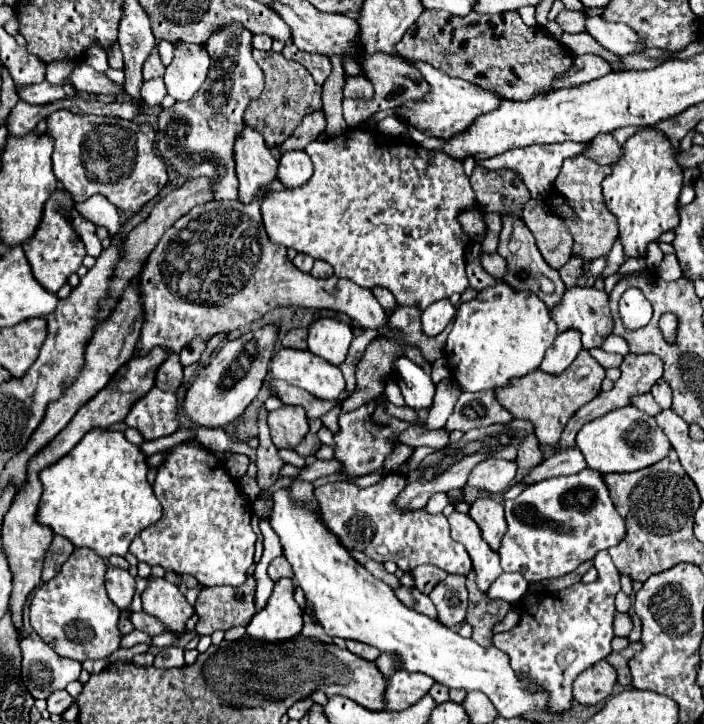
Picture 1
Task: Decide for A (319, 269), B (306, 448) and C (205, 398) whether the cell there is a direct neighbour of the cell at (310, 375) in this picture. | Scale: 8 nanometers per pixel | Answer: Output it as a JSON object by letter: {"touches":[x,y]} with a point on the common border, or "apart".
{"A":"apart","B":"apart","C":{"touches":[268,365]}}

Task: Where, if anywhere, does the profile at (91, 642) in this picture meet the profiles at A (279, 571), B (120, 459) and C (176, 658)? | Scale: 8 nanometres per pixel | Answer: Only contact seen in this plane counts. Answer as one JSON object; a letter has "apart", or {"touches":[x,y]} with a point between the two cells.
{"A":"apart","B":{"touches":[93,551]},"C":"apart"}

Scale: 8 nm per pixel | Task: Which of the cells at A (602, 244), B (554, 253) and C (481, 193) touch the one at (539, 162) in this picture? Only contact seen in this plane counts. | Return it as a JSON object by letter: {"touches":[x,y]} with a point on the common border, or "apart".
{"A":{"touches":[560,167]},"B":{"touches":[538,199]},"C":{"touches":[513,171]}}

